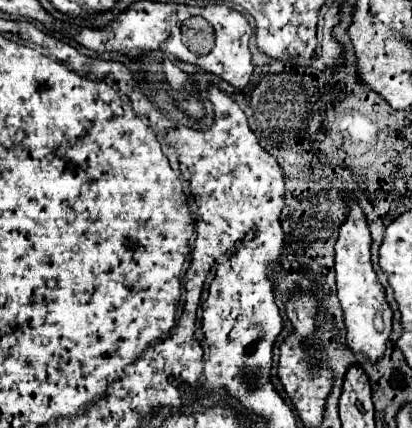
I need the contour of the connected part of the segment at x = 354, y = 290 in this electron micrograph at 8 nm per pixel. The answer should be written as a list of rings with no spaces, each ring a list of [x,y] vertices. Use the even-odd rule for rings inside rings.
[[[347,196],[347,204],[351,206],[347,220],[339,226],[339,238],[335,244],[335,274],[337,274],[337,292],[345,312],[347,326],[347,346],[357,354],[365,354],[371,364],[377,364],[387,348],[387,340],[391,336],[393,326],[393,310],[387,304],[385,288],[381,286],[373,264],[371,264],[371,236],[367,228],[367,220],[359,208],[359,204]]]

